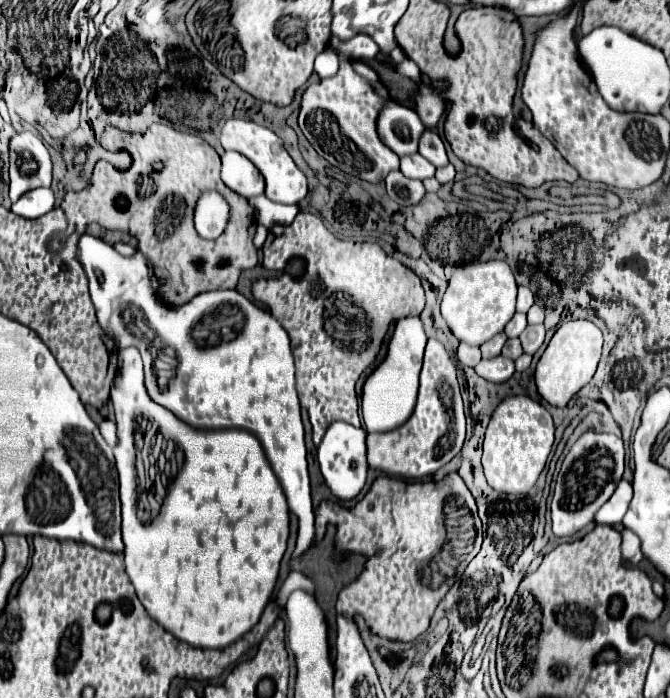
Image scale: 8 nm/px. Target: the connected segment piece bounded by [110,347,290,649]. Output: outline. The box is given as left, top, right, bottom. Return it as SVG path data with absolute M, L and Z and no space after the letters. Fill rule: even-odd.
M128 347L122 349L118 355L118 367L116 367L115 378L110 390L110 401L114 405L115 423L118 425L118 443L114 447L114 457L116 457L116 469L118 469L119 492L122 511L122 539L124 539L124 563L126 563L126 573L136 589L136 595L140 599L140 603L144 605L144 609L148 611L148 615L158 621L166 631L172 631L174 637L178 637L180 641L186 641L188 645L196 645L202 649L220 649L226 647L230 643L234 643L236 639L240 639L244 633L248 633L256 621L260 619L264 607L268 605L276 579L278 579L278 569L280 569L280 559L286 551L286 541L288 541L288 505L286 505L286 497L282 493L282 487L276 479L276 475L270 469L270 463L264 455L264 449L260 445L260 441L242 429L228 429L228 431L198 431L192 429L190 425L186 425L184 421L176 419L168 409L156 405L154 401L150 401L146 389L144 389L144 371L142 371L142 357L140 351L136 347ZM138 417L146 417L146 421L152 423L154 427L154 447L158 453L156 457L156 465L160 465L160 485L164 485L164 499L162 505L158 509L158 513L154 515L154 519L144 521L140 517L140 491L138 491L138 483L140 483L140 469L138 469L138 445L136 445L136 431L138 431Z

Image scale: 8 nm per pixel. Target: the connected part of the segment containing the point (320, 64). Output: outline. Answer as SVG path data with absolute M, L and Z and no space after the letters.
M326 49L324 53L320 53L314 61L314 73L320 77L320 79L328 79L328 77L334 77L338 71L338 57L336 53L332 53L330 49Z

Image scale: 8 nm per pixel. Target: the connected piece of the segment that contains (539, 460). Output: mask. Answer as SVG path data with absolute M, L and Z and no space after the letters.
M510 395L494 409L484 437L482 467L488 485L506 495L520 495L532 489L542 473L554 443L552 415L528 395Z

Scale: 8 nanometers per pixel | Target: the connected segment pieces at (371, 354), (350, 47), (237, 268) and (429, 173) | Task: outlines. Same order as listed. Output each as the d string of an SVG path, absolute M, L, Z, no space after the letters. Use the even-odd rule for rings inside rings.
M299 211L292 225L280 225L280 231L268 233L268 239L262 247L262 265L266 269L280 271L278 277L258 279L252 283L252 295L256 301L268 305L270 313L280 321L292 341L292 353L296 361L296 387L300 405L308 411L314 445L320 443L326 427L334 421L354 423L362 427L358 415L358 397L354 385L360 373L370 367L380 351L382 339L392 321L408 317L408 267L404 267L398 259L386 255L386 251L378 243L352 243L334 237L320 216ZM292 259L300 259L304 263L304 271L300 277L294 277L286 271Z
M356 35L350 41L338 41L338 37L332 37L330 45L342 51L348 59L372 59L378 53L376 43L368 35Z
M108 125L104 133L100 135L100 145L108 151L128 151L132 155L132 167L126 171L118 171L108 161L98 161L94 165L90 183L80 193L66 193L62 199L62 211L68 219L68 235L70 233L84 233L90 223L100 223L104 229L112 231L126 231L134 235L140 241L140 253L148 257L148 261L154 267L154 273L164 281L164 291L168 291L166 299L174 305L184 305L192 297L204 293L204 291L216 291L216 289L234 289L236 281L242 271L254 269L258 265L258 251L252 243L254 229L256 229L256 217L252 213L252 207L248 201L240 195L236 195L232 189L228 189L220 179L220 157L218 153L200 137L176 131L166 125L150 125L144 133L128 133L118 127ZM206 191L220 191L220 195L230 205L230 219L224 229L224 233L218 237L218 241L204 241L196 229L194 229L194 209L196 201ZM124 197L128 205L120 209L116 205L116 199Z
M414 153L414 155L404 155L400 159L400 171L410 177L410 179L426 179L426 177L434 177L434 165L424 159L420 153Z

